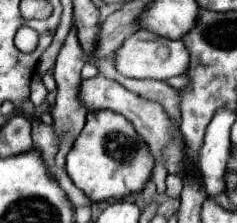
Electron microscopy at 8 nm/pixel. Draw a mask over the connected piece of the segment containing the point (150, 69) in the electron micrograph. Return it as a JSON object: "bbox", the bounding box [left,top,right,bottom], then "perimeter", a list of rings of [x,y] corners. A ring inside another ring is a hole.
{"bbox":[112,31,188,79],"perimeter":[[[138,31],[136,35],[130,35],[122,47],[118,47],[112,55],[116,69],[124,77],[134,77],[134,79],[170,79],[174,75],[182,75],[188,69],[188,51],[182,41],[172,41],[172,39],[162,39],[144,31]],[[164,45],[164,53],[160,47]]]}

